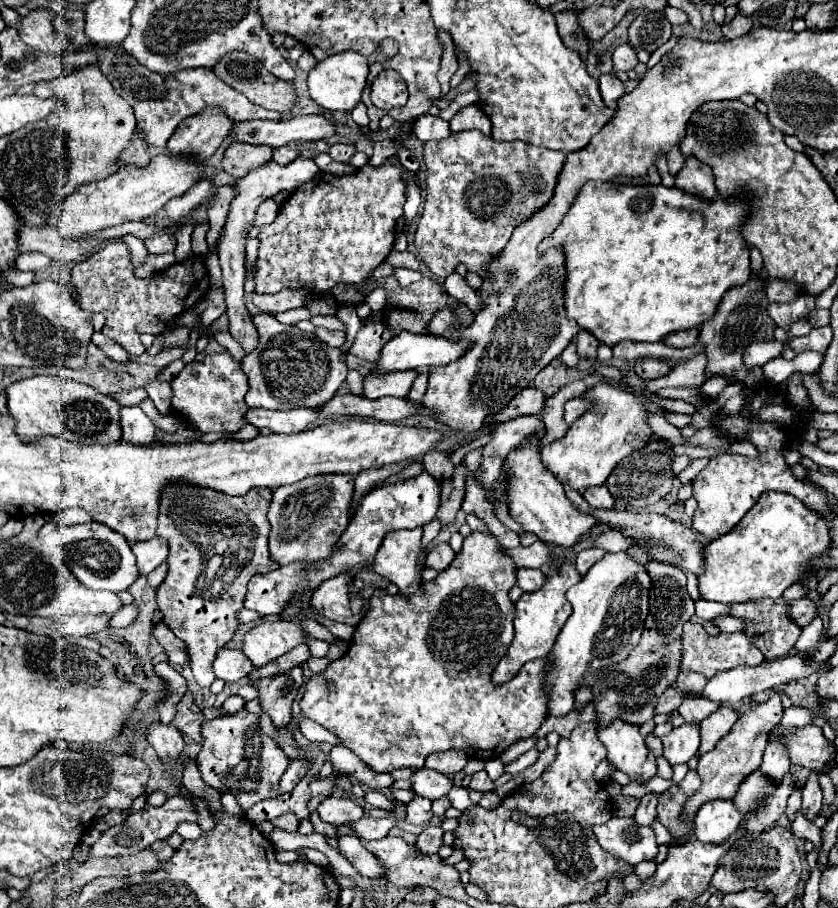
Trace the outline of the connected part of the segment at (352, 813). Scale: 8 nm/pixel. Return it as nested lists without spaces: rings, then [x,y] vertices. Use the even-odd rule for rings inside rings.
[[[333,796],[325,798],[319,804],[317,812],[319,812],[323,822],[333,824],[335,828],[343,826],[343,824],[353,824],[365,814],[357,802],[353,802],[349,798],[333,798]]]

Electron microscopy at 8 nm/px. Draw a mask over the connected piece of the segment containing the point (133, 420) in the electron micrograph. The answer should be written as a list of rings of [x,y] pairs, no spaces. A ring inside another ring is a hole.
[[[121,408],[121,432],[123,442],[151,444],[155,436],[155,426],[143,412],[127,412]]]

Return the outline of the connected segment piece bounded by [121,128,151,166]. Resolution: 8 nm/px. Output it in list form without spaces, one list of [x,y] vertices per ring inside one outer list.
[[[141,128],[135,130],[133,140],[131,140],[131,146],[129,146],[129,150],[125,154],[121,154],[121,160],[123,160],[123,164],[135,164],[135,166],[149,164],[151,156],[149,156],[147,140],[145,140],[145,134],[143,134]]]

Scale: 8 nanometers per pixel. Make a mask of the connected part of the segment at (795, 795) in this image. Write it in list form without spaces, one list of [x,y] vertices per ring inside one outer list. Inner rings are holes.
[[[796,786],[788,799],[787,808],[785,812],[790,822],[793,822],[793,818],[795,817],[795,812],[797,812],[797,810],[801,808],[802,804],[801,794],[802,794],[802,788],[800,786]]]

